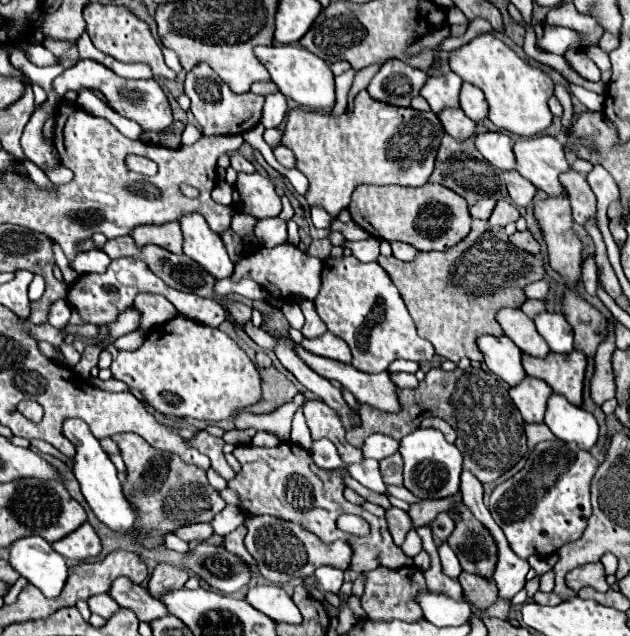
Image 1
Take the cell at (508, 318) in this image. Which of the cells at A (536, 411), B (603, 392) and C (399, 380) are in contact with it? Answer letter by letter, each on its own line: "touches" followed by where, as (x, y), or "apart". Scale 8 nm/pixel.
A: apart
B: apart
C: apart

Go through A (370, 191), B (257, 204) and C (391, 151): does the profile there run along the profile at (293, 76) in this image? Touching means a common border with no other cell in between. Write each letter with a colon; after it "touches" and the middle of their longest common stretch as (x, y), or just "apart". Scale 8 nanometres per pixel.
A: apart
B: apart
C: touches (310, 109)

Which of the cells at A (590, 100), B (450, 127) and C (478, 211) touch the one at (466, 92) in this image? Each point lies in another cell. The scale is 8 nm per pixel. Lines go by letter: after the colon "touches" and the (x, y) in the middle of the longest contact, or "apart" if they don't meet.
A: apart
B: touches (467, 115)
C: apart

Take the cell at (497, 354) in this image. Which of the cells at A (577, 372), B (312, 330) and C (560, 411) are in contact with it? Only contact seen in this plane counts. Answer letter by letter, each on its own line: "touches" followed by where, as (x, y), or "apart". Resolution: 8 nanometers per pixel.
A: touches (523, 366)
B: apart
C: apart

